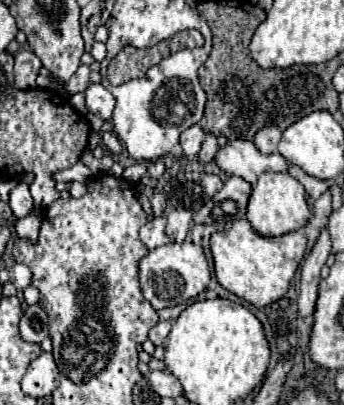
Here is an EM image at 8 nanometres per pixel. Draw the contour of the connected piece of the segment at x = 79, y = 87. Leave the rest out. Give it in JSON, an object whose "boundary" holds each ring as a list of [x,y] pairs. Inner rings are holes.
{"boundary":[[[80,65],[78,71],[64,83],[64,91],[66,91],[68,95],[82,93],[88,83],[90,83],[90,67],[88,67],[88,65]]]}

